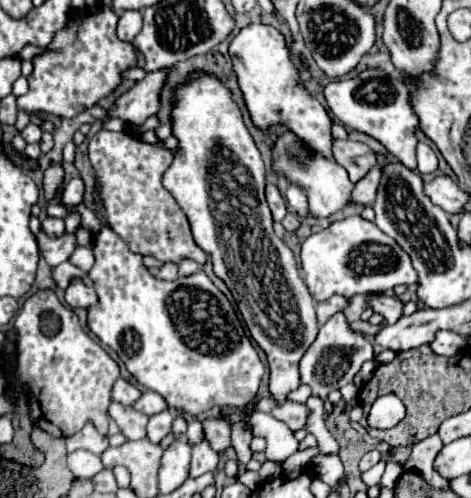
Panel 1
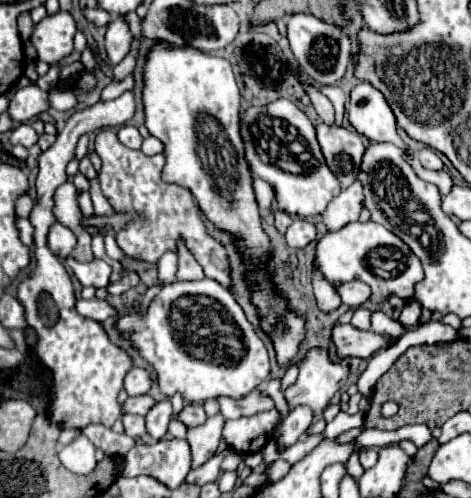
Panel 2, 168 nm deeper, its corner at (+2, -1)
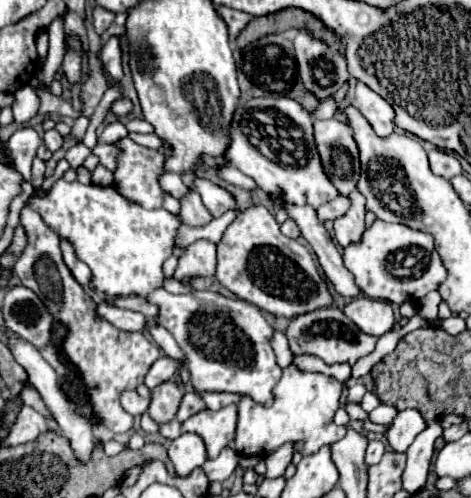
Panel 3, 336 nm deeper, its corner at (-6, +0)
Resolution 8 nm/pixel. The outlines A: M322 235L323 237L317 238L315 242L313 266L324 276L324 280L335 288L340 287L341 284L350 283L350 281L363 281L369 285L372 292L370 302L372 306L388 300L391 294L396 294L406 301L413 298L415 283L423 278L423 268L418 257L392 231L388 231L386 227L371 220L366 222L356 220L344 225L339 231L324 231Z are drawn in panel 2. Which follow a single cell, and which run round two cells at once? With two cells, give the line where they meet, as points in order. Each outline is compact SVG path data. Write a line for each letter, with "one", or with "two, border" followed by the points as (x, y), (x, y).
A: one

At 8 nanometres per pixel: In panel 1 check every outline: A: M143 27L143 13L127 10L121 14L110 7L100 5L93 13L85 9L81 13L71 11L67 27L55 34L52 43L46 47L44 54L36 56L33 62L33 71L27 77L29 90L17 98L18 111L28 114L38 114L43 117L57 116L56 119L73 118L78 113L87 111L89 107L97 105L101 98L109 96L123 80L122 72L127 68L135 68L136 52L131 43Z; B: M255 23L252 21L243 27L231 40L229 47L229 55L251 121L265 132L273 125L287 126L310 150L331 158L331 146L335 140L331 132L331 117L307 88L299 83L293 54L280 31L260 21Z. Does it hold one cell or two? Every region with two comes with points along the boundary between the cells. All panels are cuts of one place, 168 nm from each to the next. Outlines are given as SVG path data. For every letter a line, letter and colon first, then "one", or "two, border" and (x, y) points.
A: two, border (120, 14), (116, 22), (116, 35), (121, 41), (128, 41), (130, 43)
B: one

